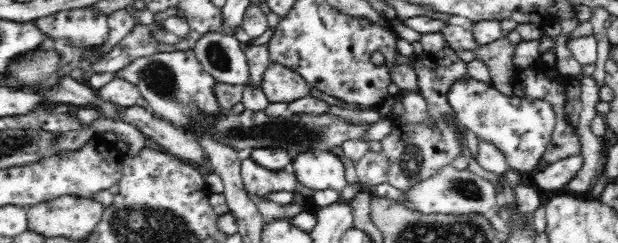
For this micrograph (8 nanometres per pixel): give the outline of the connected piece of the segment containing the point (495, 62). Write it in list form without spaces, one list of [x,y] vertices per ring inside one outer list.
[[[505,36],[488,45],[480,45],[474,51],[476,58],[482,60],[489,68],[490,84],[502,94],[514,95],[515,84],[513,78],[513,45]]]

